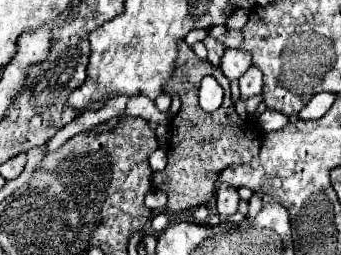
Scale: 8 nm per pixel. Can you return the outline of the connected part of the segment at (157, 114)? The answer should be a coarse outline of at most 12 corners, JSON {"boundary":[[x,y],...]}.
{"boundary":[[132,97],[126,113],[168,125],[170,111],[158,111],[148,97]]}

